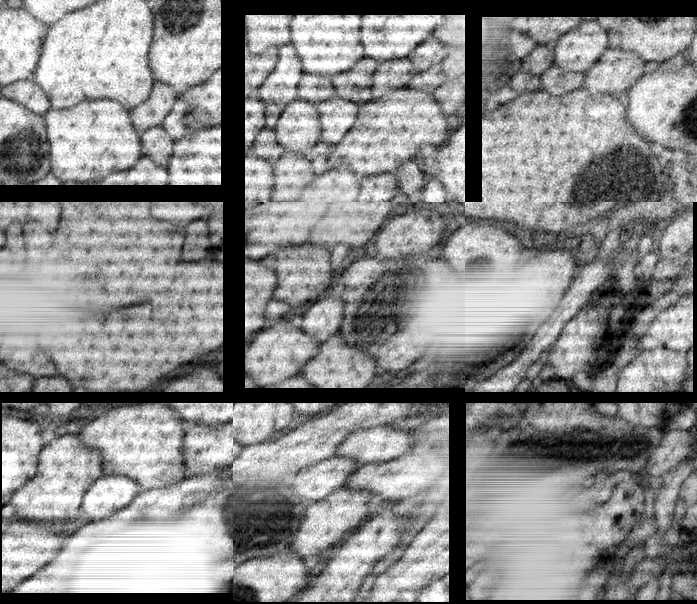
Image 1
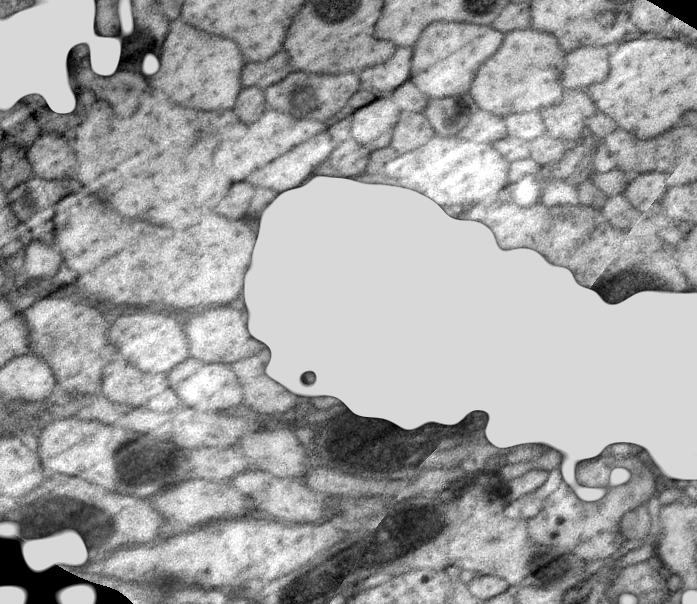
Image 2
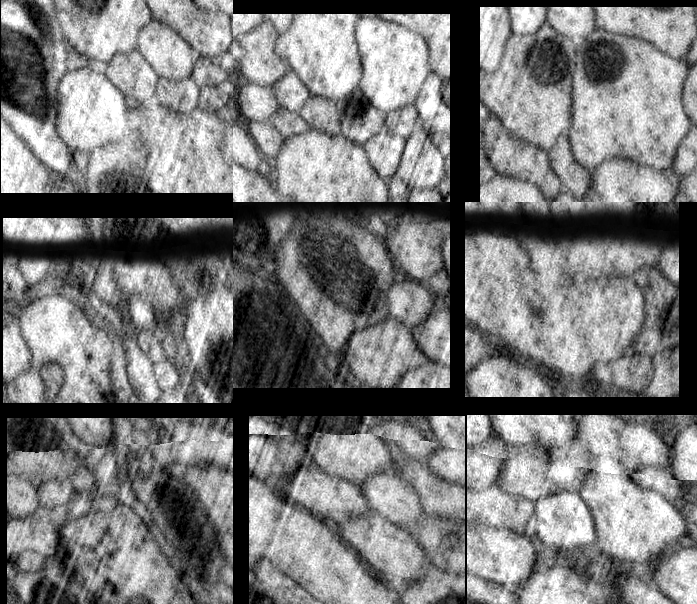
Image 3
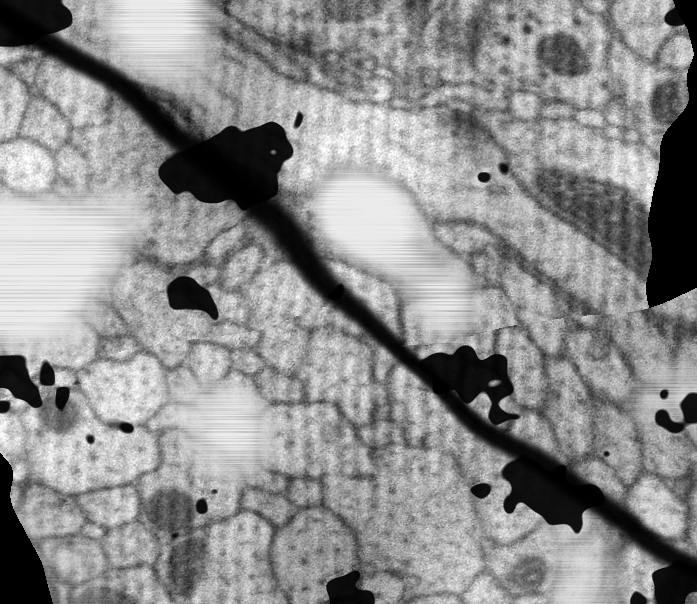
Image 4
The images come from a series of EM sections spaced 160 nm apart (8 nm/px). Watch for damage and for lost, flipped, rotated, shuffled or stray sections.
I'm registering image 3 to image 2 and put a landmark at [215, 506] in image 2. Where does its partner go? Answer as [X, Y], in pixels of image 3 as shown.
[350, 529]

